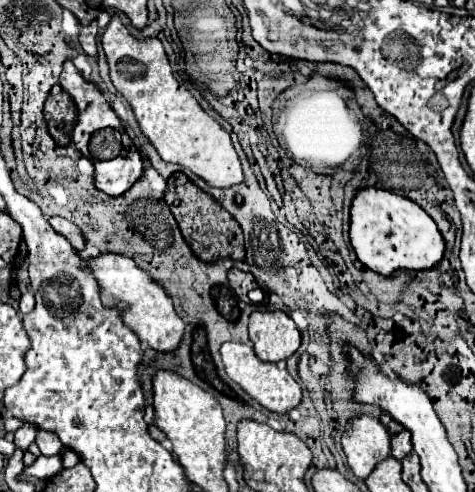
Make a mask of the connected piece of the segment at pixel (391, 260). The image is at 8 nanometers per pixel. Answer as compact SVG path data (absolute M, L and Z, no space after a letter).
M375 187L359 189L351 201L351 245L357 259L381 273L391 275L395 269L429 269L437 265L445 251L445 241L435 221L411 199Z

